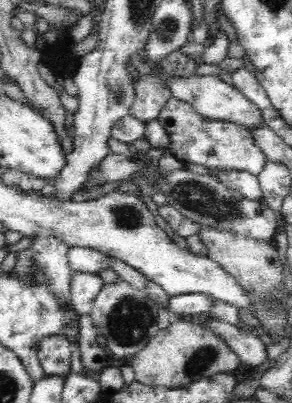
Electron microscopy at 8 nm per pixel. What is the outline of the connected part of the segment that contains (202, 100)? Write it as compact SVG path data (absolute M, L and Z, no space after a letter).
M192 75L192 77L188 78L182 77L180 80L172 80L172 78L168 77L163 78L165 83L171 87L173 98L192 103L194 109L198 110L198 113L206 118L235 123L235 125L240 125L250 131L260 129L260 127L266 125L262 110L248 96L244 96L236 87L228 85L220 77L204 75L200 78L194 78L194 75Z

